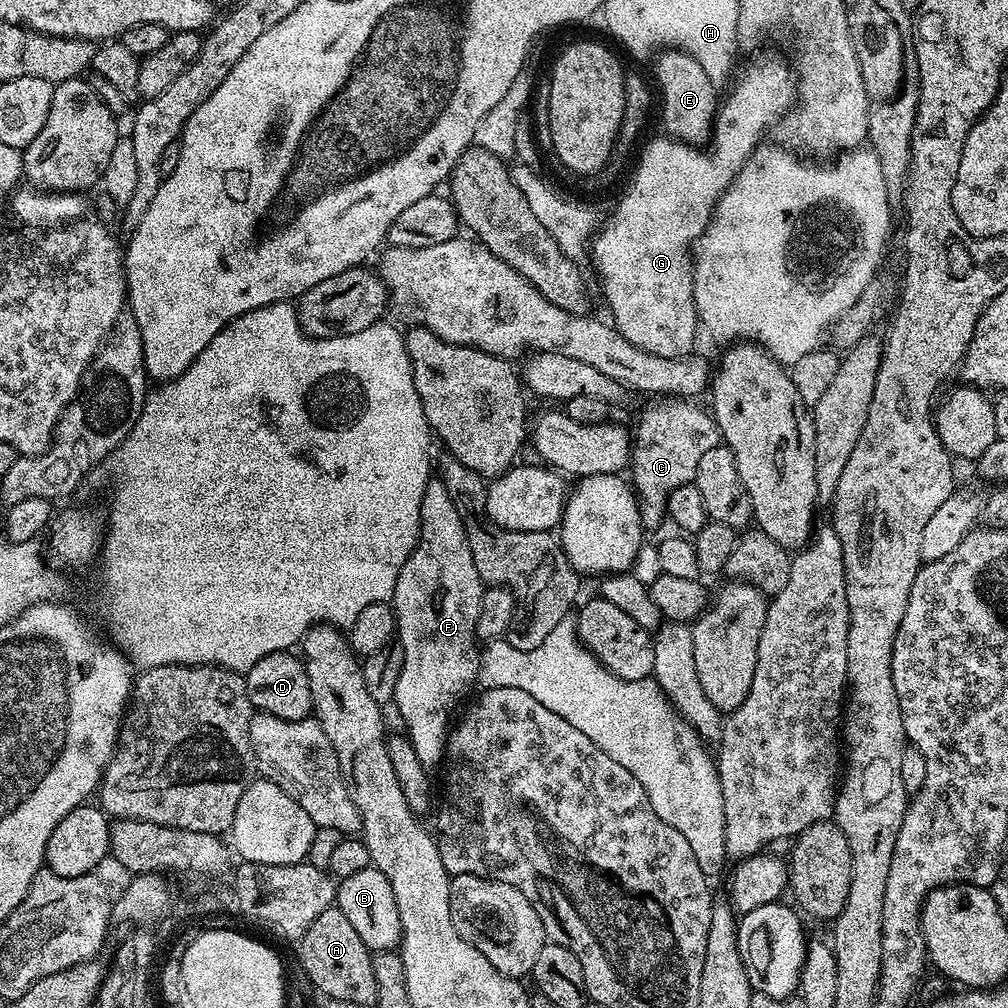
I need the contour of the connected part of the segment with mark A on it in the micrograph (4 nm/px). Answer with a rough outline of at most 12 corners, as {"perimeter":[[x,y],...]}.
{"perimeter":[[338,907],[298,941],[328,1000],[375,1005],[373,953]]}

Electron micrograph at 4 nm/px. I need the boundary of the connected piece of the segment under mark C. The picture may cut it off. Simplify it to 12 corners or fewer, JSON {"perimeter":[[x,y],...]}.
{"perimeter":[[692,398],[640,416],[631,483],[645,522],[695,481],[720,427]]}

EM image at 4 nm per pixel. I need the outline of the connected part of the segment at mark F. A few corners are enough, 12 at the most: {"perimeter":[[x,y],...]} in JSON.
{"perimeter":[[433,478],[390,601],[394,708],[425,766],[477,683],[485,587]]}

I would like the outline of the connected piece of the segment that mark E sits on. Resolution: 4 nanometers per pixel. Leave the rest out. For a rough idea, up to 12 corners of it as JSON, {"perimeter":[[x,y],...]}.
{"perimeter":[[681,49],[655,60],[665,133],[707,145],[717,85]]}

